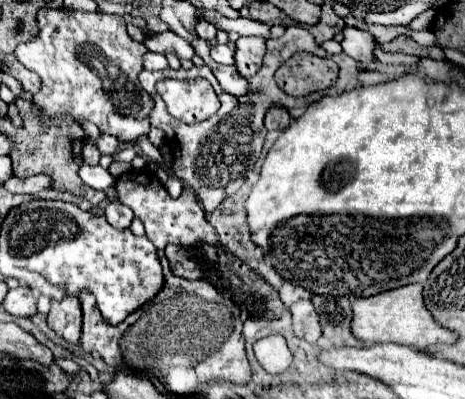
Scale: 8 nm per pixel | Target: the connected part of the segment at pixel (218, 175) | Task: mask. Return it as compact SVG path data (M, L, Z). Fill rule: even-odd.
M287 27L285 35L279 37L279 39L269 39L267 41L267 53L265 53L265 67L261 67L259 75L251 79L251 87L255 89L255 93L249 93L245 97L231 97L227 91L221 89L219 81L215 79L215 75L211 73L211 69L207 65L203 67L195 67L185 71L185 69L179 69L179 71L173 71L173 69L165 69L165 71L141 71L139 73L139 83L141 87L153 95L155 99L155 107L151 109L151 125L153 127L159 127L165 131L165 143L173 149L173 173L185 183L189 185L195 193L197 193L197 199L199 203L203 205L203 209L207 213L213 213L221 201L225 201L227 197L231 197L245 181L245 175L253 169L255 161L259 159L261 155L261 149L263 149L263 141L265 141L265 127L263 127L263 117L265 117L265 111L271 107L271 105L283 105L287 107L289 115L293 119L301 117L305 113L305 109L319 97L319 95L307 95L307 97L291 97L287 95L281 87L275 85L275 71L277 67L289 59L293 53L297 51L309 51L313 55L323 55L323 57L335 57L335 63L339 65L339 81L335 85L335 93L345 93L345 91L351 91L359 85L357 81L357 75L361 73L361 69L357 67L357 61L353 61L351 57L347 57L345 53L339 53L339 55L327 55L315 41L313 41L313 35L303 29L303 27ZM163 77L175 77L175 79L189 79L189 77L205 77L211 81L211 85L217 89L217 97L221 101L221 109L201 121L201 123L195 123L195 125L187 125L187 123L179 123L175 117L171 117L167 113L167 109L163 107L163 101L155 95L155 83L157 79L163 79Z

